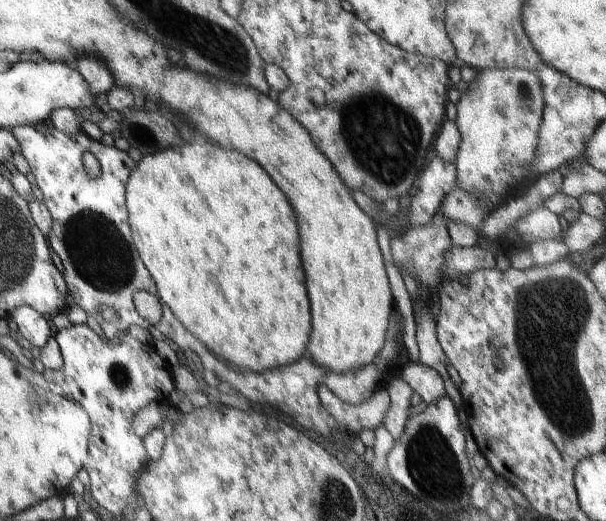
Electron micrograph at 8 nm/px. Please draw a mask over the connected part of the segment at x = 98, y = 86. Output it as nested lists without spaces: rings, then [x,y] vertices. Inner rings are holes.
[[[89,54],[77,58],[74,66],[78,73],[81,73],[94,96],[107,94],[115,86],[114,78],[107,67]]]

